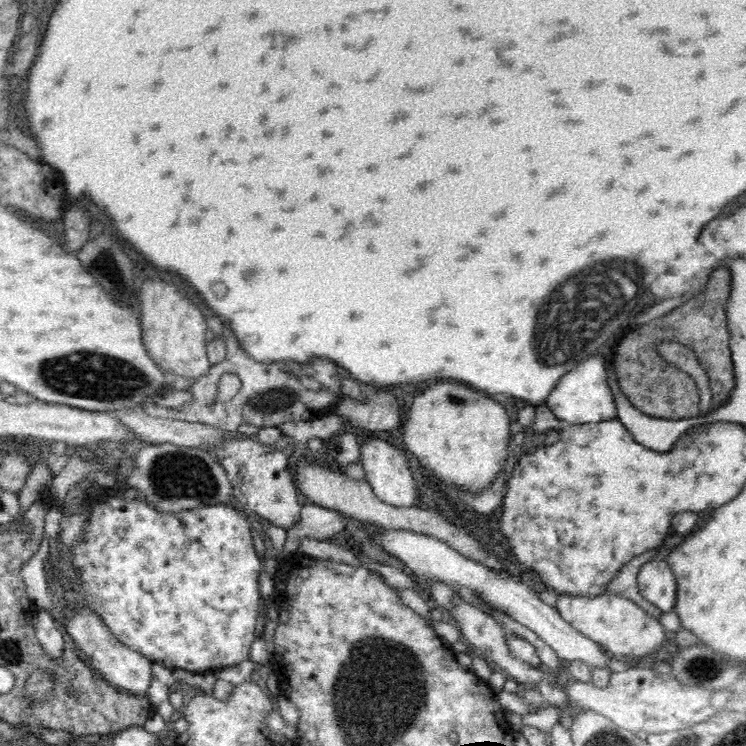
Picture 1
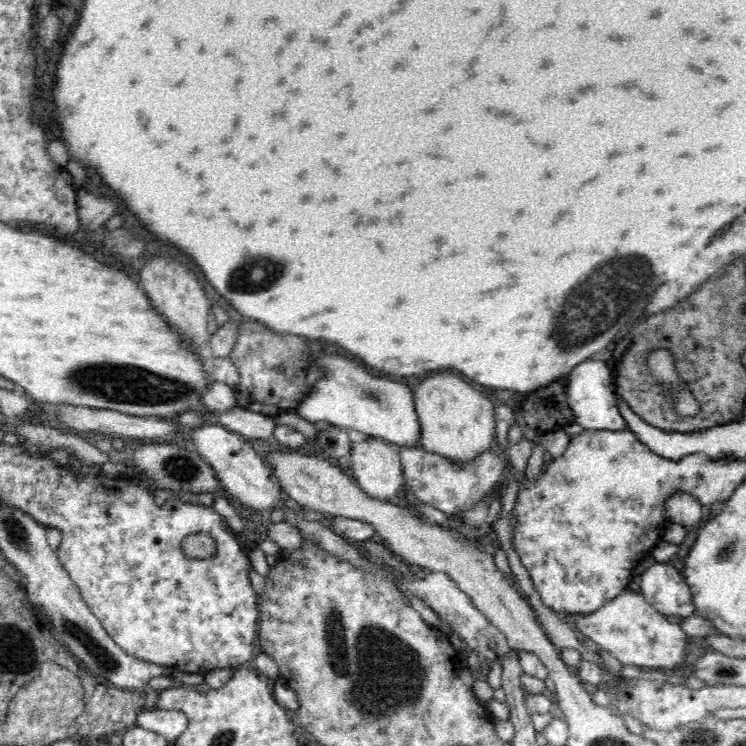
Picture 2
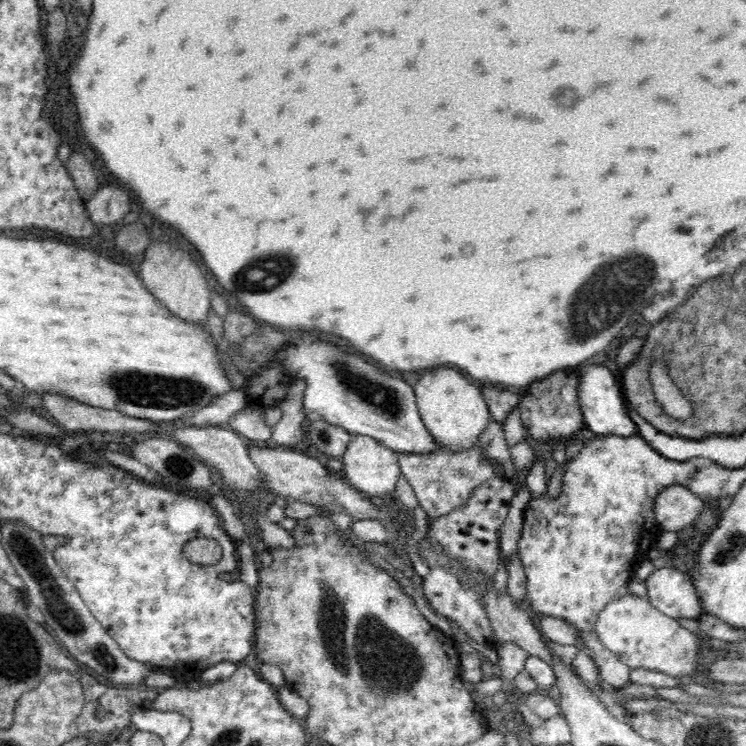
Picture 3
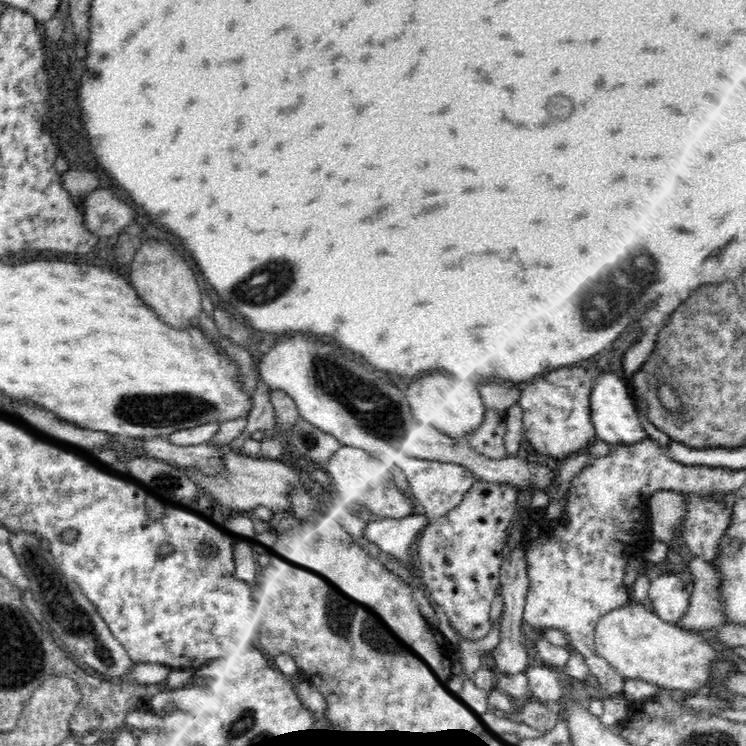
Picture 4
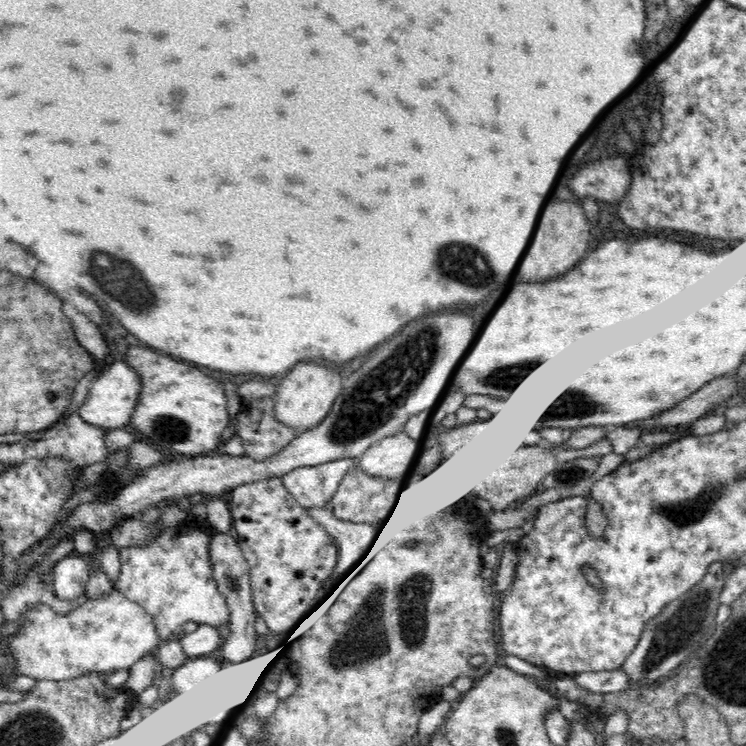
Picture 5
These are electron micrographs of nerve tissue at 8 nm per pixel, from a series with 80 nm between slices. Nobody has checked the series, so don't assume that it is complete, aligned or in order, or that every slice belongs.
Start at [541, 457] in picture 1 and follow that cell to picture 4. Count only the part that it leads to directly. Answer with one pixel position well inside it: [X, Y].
[576, 568]

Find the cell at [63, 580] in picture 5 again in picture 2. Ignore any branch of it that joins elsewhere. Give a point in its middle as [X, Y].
[663, 585]

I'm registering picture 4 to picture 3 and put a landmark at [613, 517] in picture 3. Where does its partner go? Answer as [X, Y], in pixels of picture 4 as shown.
[612, 521]

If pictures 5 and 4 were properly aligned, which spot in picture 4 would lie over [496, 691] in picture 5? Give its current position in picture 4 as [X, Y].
[256, 675]

